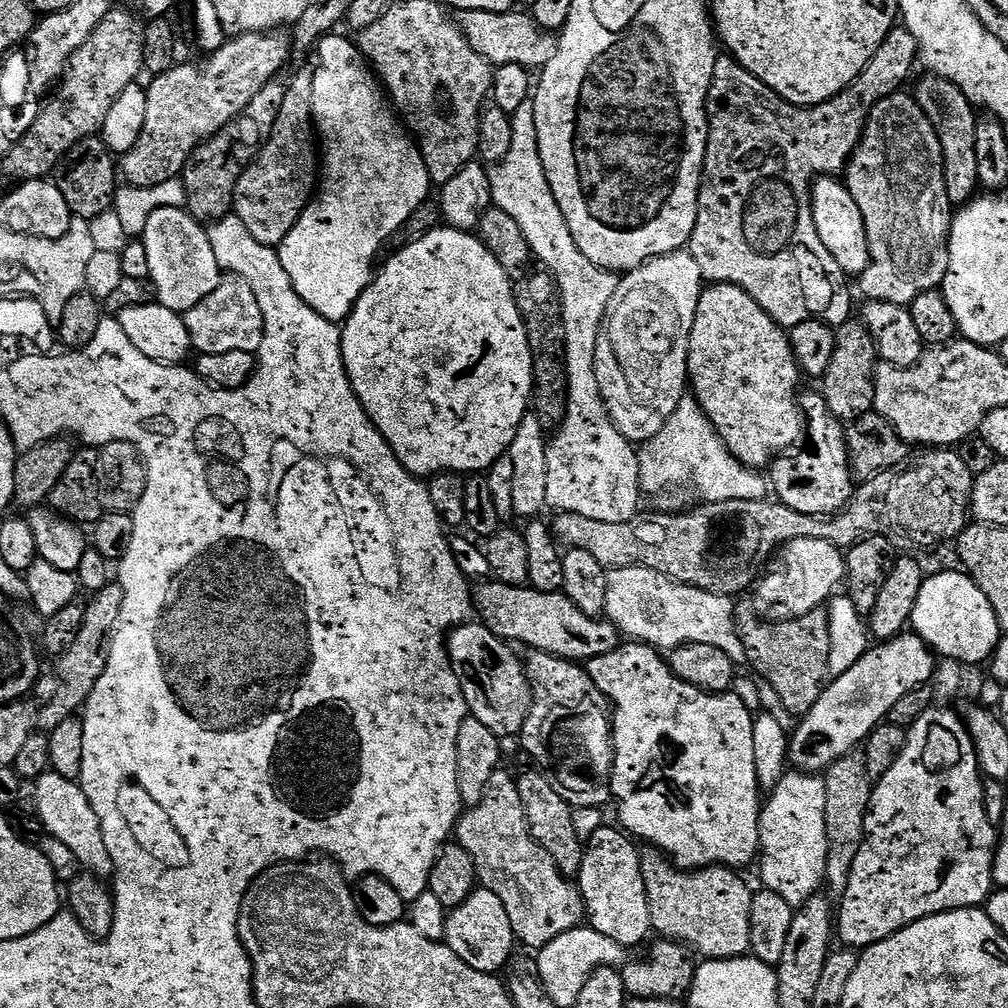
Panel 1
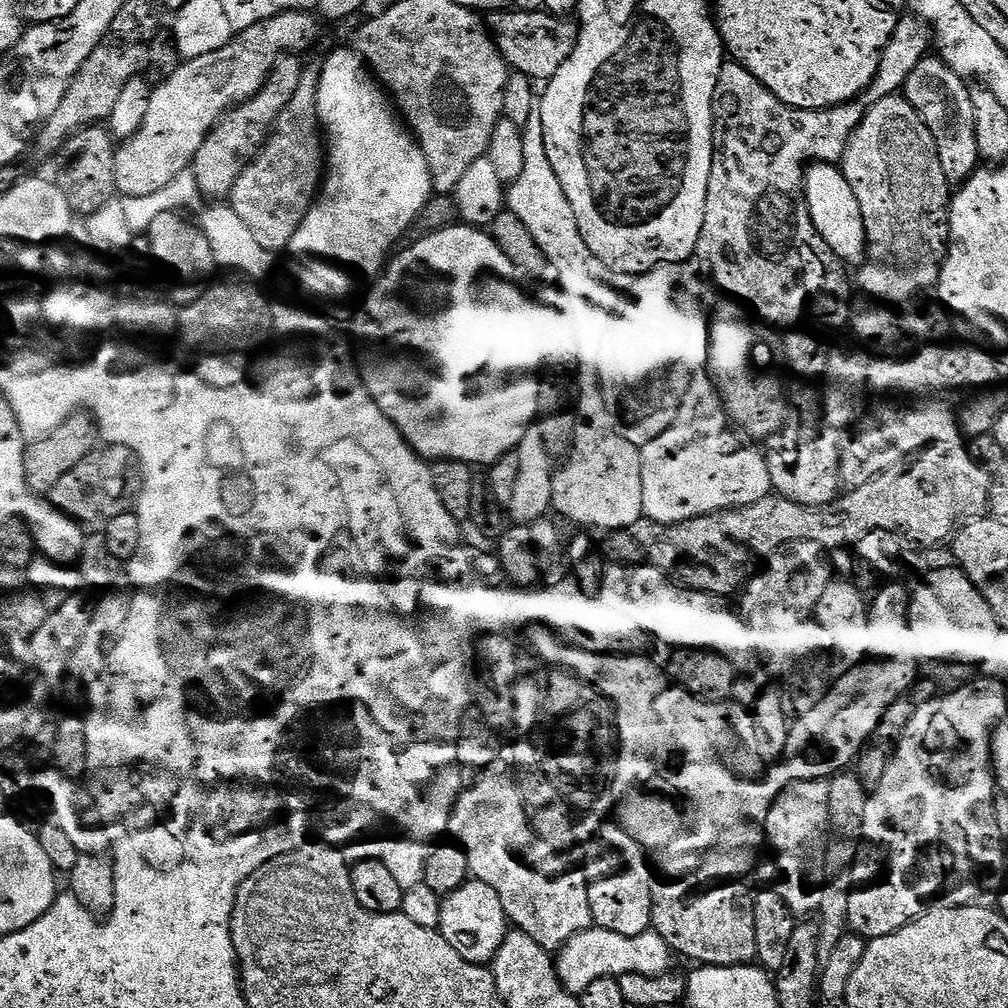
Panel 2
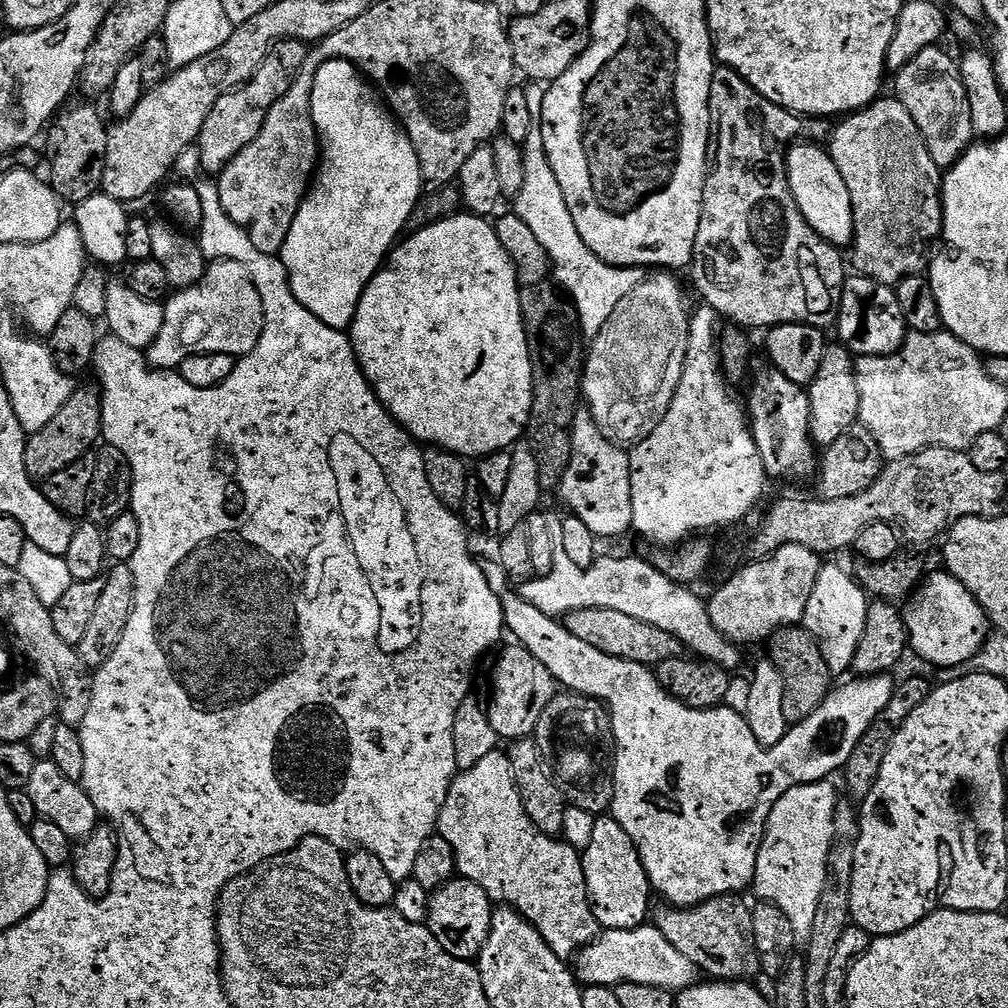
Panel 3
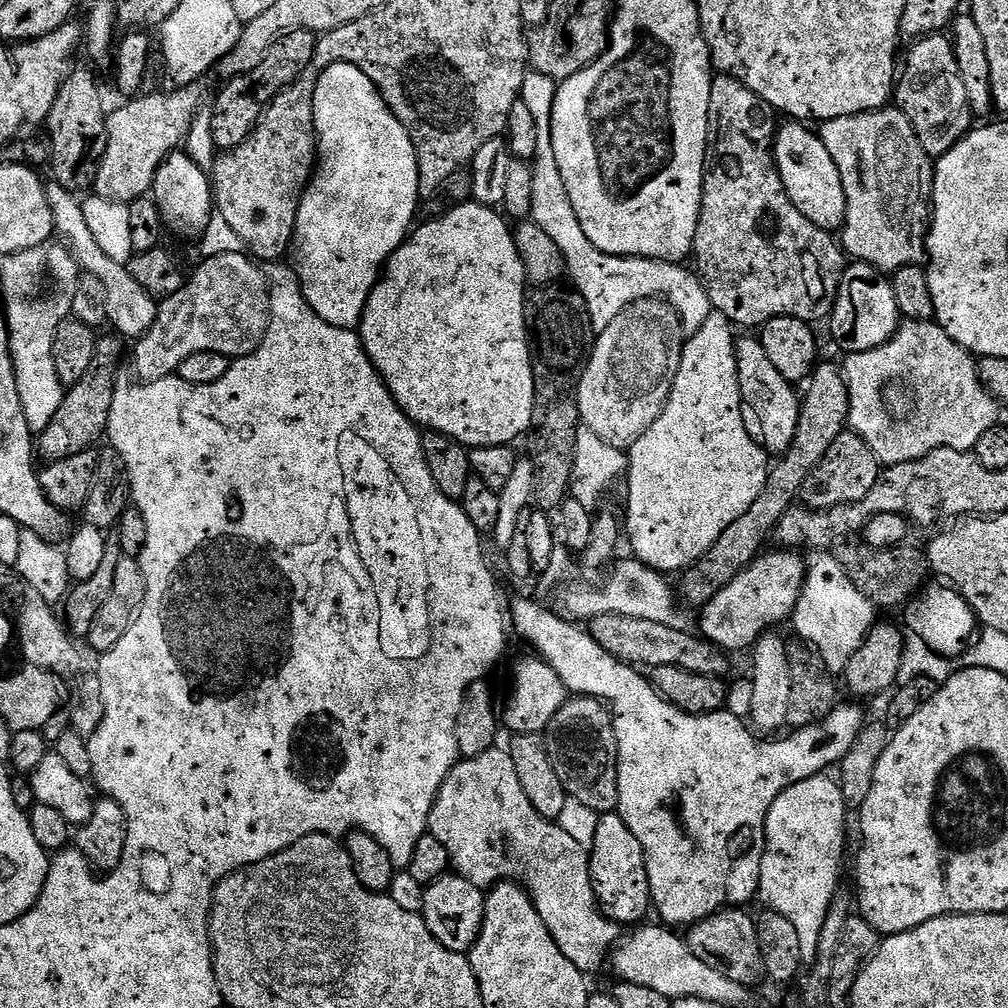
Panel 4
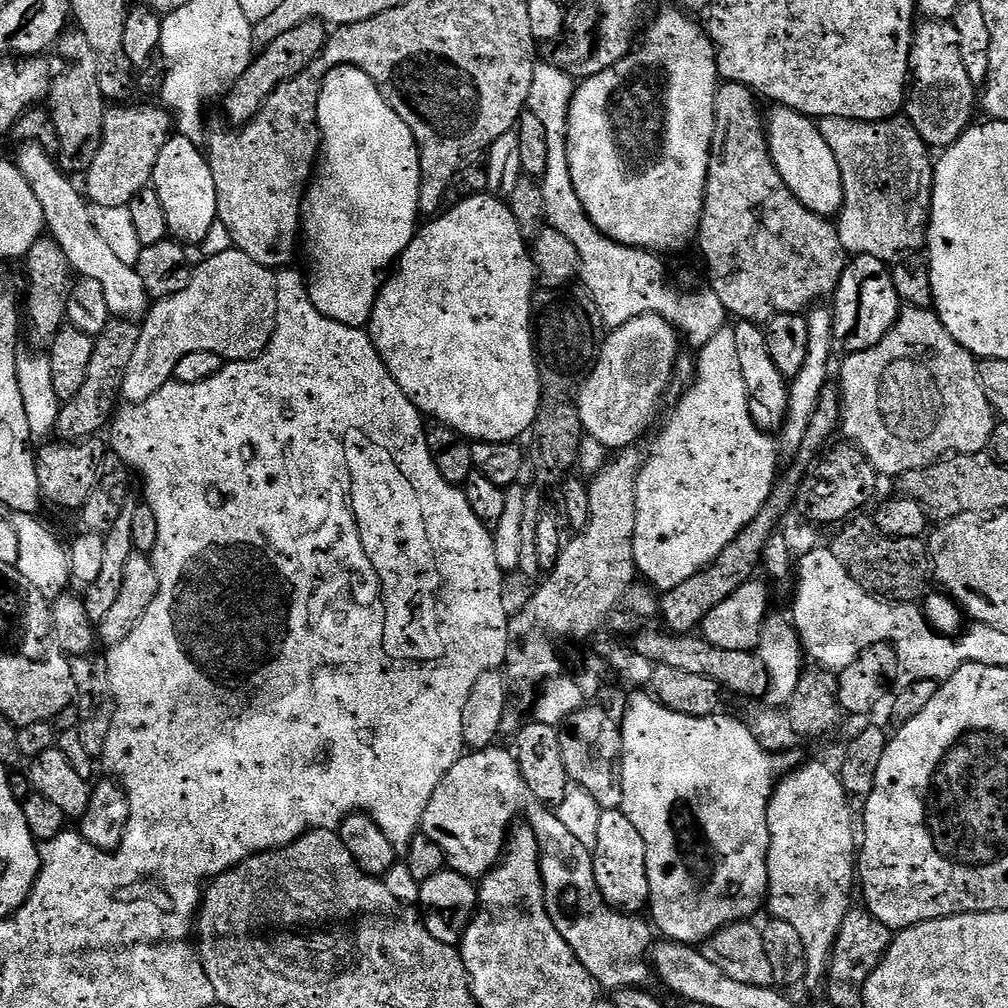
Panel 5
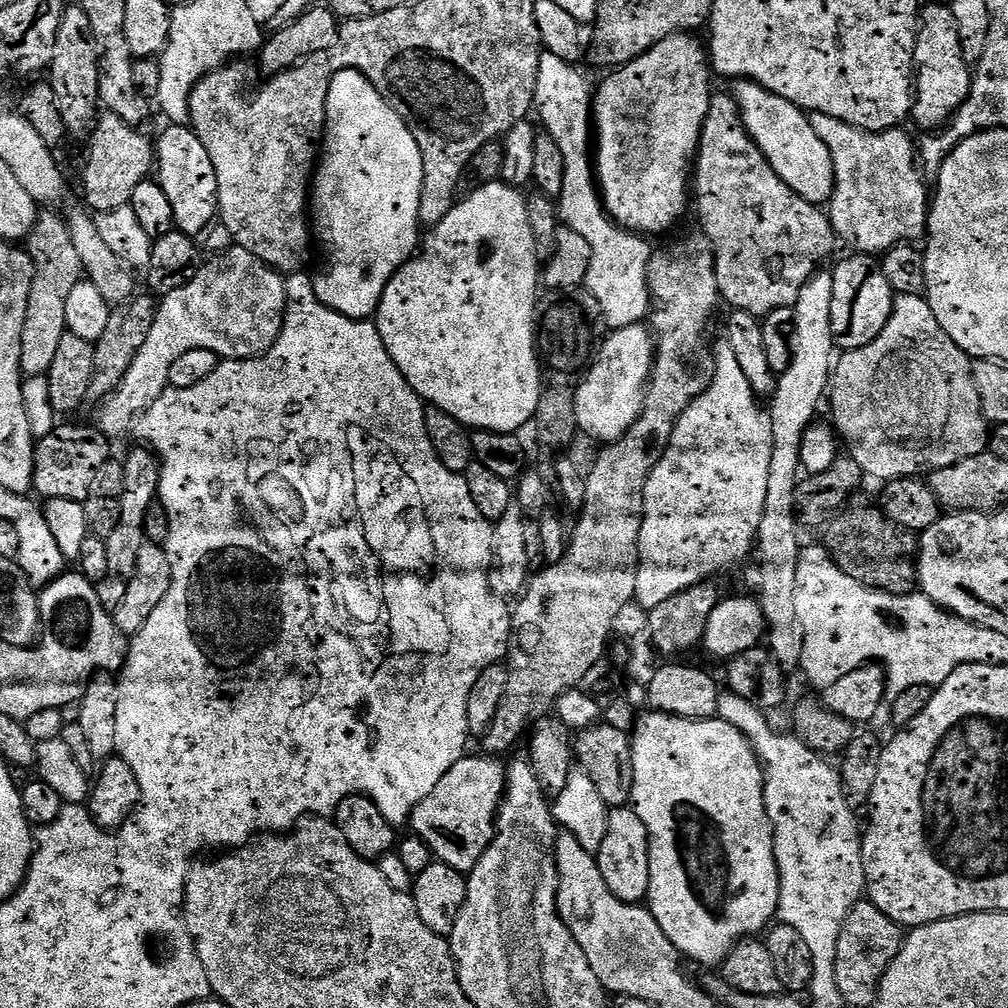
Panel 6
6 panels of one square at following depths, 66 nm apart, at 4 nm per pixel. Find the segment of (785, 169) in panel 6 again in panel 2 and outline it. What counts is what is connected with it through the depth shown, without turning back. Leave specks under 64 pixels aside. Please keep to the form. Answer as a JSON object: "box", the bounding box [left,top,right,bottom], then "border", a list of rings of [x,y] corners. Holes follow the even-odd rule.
{"box":[804,164,868,266],"border":[[[809,164],[804,173],[804,197],[814,230],[818,230],[822,242],[834,250],[840,263],[845,266],[863,264],[868,255],[868,235],[862,222],[862,208],[858,206],[858,198],[854,198],[854,190],[850,190],[850,182],[846,182],[843,171],[836,164]]]}

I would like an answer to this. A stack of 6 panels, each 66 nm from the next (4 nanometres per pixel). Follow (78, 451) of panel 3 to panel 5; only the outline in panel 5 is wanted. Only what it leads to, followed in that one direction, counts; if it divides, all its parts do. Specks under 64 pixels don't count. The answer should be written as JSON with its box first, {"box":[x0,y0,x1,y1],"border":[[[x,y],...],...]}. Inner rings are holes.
{"box":[54,319,140,442],"border":[[[111,319],[108,321],[106,330],[102,330],[94,337],[94,354],[90,358],[90,366],[86,370],[86,383],[74,398],[63,401],[62,407],[57,411],[54,421],[54,432],[61,441],[79,442],[85,438],[95,437],[100,431],[105,431],[106,425],[113,419],[117,411],[118,403],[121,399],[120,387],[126,378],[126,366],[130,366],[130,358],[134,355],[134,350],[138,346],[140,337],[140,324],[134,320]]]}

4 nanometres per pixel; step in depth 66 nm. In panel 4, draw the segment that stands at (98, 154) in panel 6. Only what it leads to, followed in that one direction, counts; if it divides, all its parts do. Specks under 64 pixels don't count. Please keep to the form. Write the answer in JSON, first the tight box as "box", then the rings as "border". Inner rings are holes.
{"box":[95,86,202,205],"border":[[[180,86],[174,90],[177,92],[157,90],[140,94],[107,113],[108,145],[97,170],[95,195],[129,205],[139,196],[151,193],[162,162],[185,143],[192,120],[202,108],[198,88]]]}

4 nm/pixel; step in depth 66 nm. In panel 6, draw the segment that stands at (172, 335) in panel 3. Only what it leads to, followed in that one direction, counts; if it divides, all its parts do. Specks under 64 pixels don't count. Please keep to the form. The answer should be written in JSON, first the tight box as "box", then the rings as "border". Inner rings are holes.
{"box":[95,246,286,438],"border":[[[229,246],[223,252],[213,255],[197,267],[194,278],[186,282],[178,290],[167,293],[159,301],[154,318],[154,326],[150,326],[150,335],[142,342],[142,350],[134,354],[134,362],[126,370],[122,382],[110,395],[99,401],[95,423],[101,432],[109,438],[124,436],[133,431],[134,425],[154,402],[166,390],[165,381],[170,374],[170,366],[175,360],[189,350],[210,350],[220,360],[250,360],[254,356],[262,356],[275,345],[278,334],[284,325],[286,310],[285,277],[263,264],[257,256],[250,254],[244,248]]]}

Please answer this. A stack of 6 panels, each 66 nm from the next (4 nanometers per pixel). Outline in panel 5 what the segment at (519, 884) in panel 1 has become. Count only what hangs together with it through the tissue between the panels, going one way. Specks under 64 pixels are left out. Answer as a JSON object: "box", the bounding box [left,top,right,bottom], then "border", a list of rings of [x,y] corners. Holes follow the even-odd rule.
{"box":[420,746,654,990],"border":[[[493,746],[491,748],[477,748],[469,751],[460,757],[458,762],[454,762],[454,766],[450,766],[450,770],[446,774],[446,778],[442,778],[442,782],[438,782],[438,790],[434,790],[434,798],[430,798],[430,806],[426,806],[426,812],[422,814],[422,822],[420,823],[420,832],[426,838],[430,838],[430,842],[442,846],[442,854],[446,861],[447,867],[453,872],[462,874],[469,878],[483,878],[491,868],[496,867],[500,862],[500,857],[504,855],[504,846],[508,842],[508,833],[510,829],[517,823],[519,812],[524,812],[523,819],[529,828],[534,830],[534,834],[540,843],[540,873],[542,874],[542,882],[544,883],[544,897],[546,898],[546,910],[550,914],[550,918],[554,922],[554,926],[558,926],[558,934],[562,934],[562,938],[566,938],[566,946],[570,946],[570,950],[574,950],[574,954],[578,958],[578,962],[582,962],[582,966],[586,966],[586,970],[592,975],[593,980],[601,989],[615,990],[618,988],[642,988],[645,987],[650,980],[650,949],[653,947],[652,932],[654,936],[654,928],[647,919],[641,918],[636,914],[619,912],[617,908],[612,908],[602,898],[602,894],[598,890],[598,882],[594,878],[594,862],[592,861],[593,849],[582,846],[582,842],[578,842],[578,838],[574,838],[574,834],[570,834],[570,830],[566,830],[566,826],[562,826],[562,822],[557,818],[555,811],[549,805],[543,804],[541,800],[536,800],[534,794],[530,794],[530,786],[526,786],[526,778],[522,778],[522,770],[518,766],[515,755],[511,751],[508,752],[501,746]]]}

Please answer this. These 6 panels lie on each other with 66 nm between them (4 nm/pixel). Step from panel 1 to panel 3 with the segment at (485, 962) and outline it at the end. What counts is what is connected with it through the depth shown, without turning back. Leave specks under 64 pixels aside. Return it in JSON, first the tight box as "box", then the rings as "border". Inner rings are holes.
{"box":[428,878,494,961],"border":[[[453,878],[431,893],[431,910],[428,911],[428,929],[442,942],[442,950],[454,954],[454,958],[475,961],[486,946],[492,933],[494,902],[474,882]]]}

